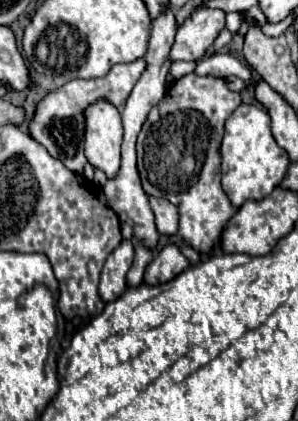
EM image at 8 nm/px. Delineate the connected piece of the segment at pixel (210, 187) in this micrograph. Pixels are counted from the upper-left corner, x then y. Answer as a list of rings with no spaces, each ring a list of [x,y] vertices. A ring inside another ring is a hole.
[[[191,73],[191,75],[185,75],[183,79],[175,81],[175,83],[169,87],[167,95],[165,95],[165,97],[153,107],[153,111],[149,113],[149,117],[147,117],[147,121],[143,123],[143,129],[141,129],[141,133],[139,133],[139,139],[137,139],[137,171],[139,171],[139,177],[141,177],[141,187],[143,187],[143,191],[145,191],[147,195],[153,195],[153,197],[169,199],[173,205],[179,207],[179,235],[181,235],[183,241],[187,241],[197,253],[209,253],[215,245],[219,245],[221,233],[223,233],[227,221],[237,213],[237,209],[231,205],[231,201],[227,199],[227,195],[225,195],[223,189],[221,189],[221,171],[219,171],[221,153],[219,153],[219,147],[221,147],[221,139],[223,139],[223,125],[225,125],[227,117],[229,117],[239,105],[241,105],[241,95],[229,91],[223,79],[217,79],[217,77],[199,77],[199,75]],[[199,115],[203,115],[207,121],[201,121]]]

